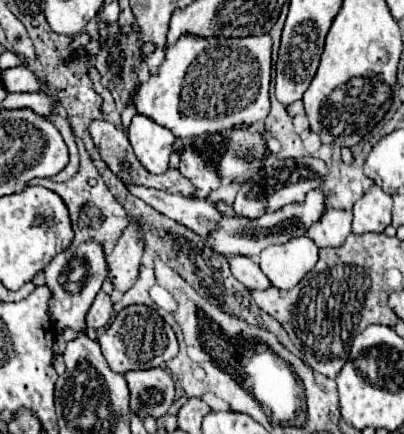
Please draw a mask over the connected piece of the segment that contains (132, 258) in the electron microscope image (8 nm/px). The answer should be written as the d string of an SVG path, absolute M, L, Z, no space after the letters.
M131 221L123 235L119 237L111 255L107 255L107 263L111 269L111 283L127 291L139 273L139 261L143 255L143 227L137 221Z

